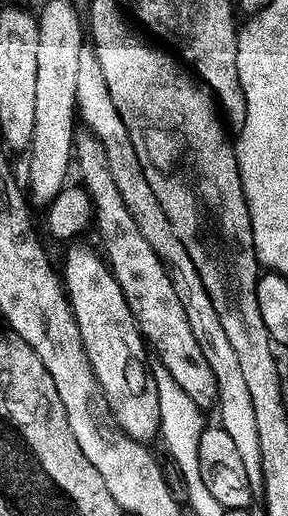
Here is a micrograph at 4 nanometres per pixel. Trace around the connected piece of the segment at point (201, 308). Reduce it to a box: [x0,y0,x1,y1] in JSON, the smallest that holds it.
[76,43,265,497]

